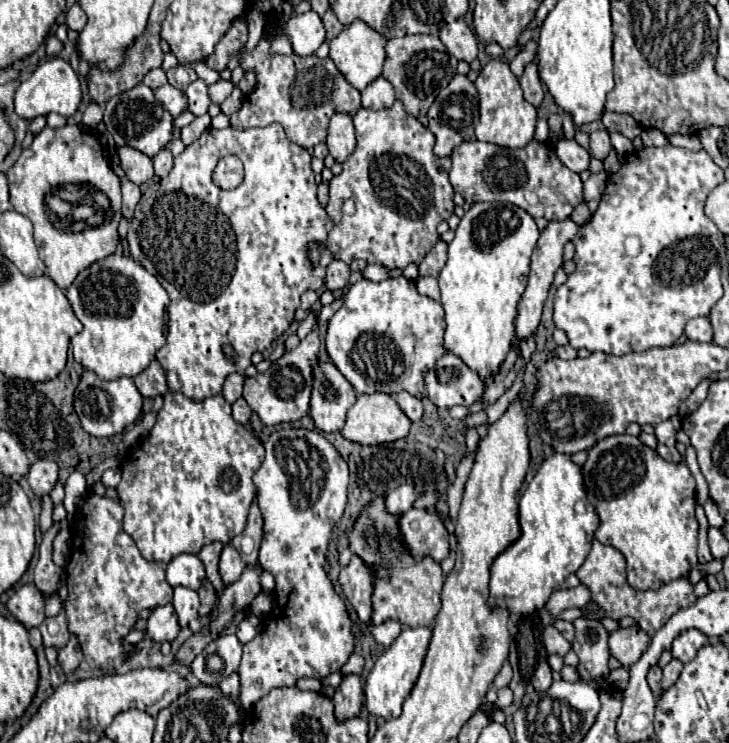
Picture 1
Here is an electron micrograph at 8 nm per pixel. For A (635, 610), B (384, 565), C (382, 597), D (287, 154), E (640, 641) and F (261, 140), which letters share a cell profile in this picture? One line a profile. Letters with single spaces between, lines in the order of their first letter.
A
B C
D F
E

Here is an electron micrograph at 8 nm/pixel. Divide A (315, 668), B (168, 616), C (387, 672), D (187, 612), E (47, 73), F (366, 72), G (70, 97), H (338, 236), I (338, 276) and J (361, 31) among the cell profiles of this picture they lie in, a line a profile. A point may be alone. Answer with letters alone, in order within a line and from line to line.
A
B
C
D
E G
F J
H
I

